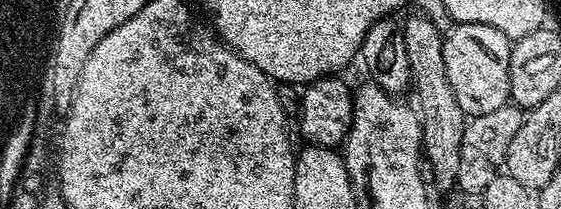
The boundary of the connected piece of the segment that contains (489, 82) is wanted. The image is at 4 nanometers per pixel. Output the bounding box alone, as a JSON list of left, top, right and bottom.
[443,23,511,116]

